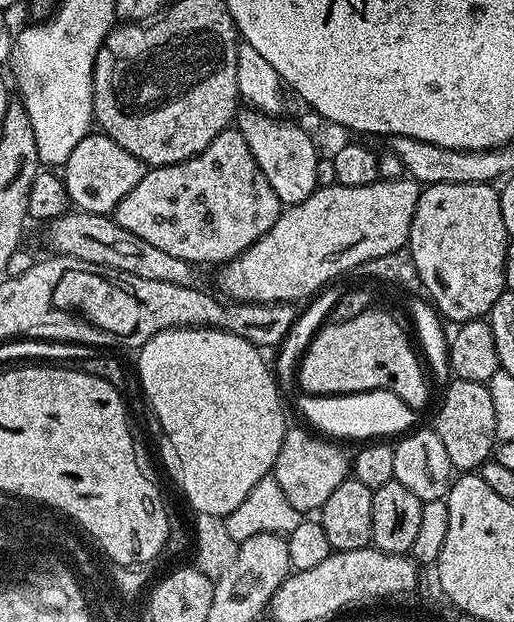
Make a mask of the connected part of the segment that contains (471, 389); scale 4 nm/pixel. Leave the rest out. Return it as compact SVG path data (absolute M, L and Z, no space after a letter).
M452 379L448 381L443 392L444 402L441 403L434 422L438 439L442 439L446 455L450 455L453 470L479 470L493 456L498 444L494 427L494 403L490 399L487 384Z

